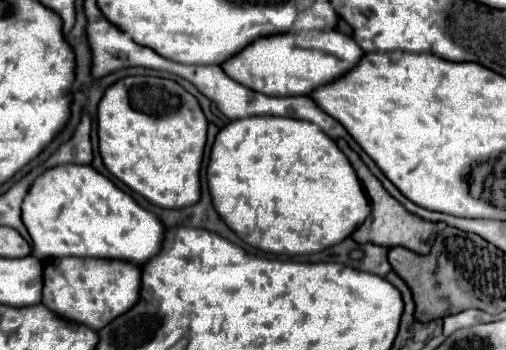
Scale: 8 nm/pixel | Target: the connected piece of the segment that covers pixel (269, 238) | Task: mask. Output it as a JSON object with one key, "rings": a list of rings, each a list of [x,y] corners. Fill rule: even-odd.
{"rings":[[[249,116],[223,126],[211,148],[207,184],[217,214],[243,242],[283,256],[315,254],[339,244],[365,222],[371,210],[347,156],[319,126],[295,118]]]}

